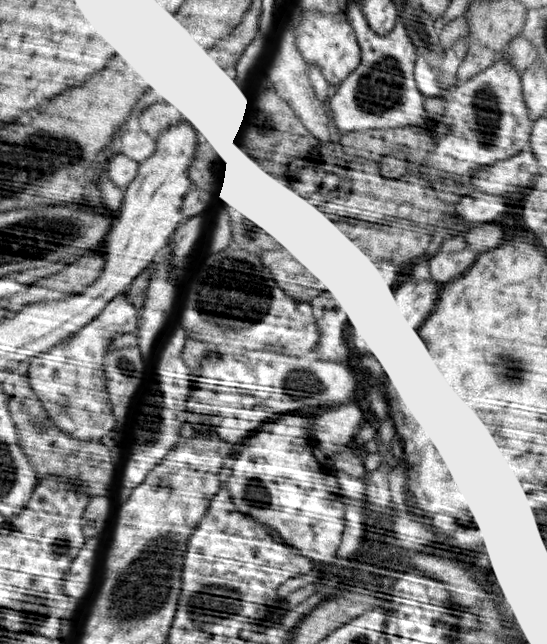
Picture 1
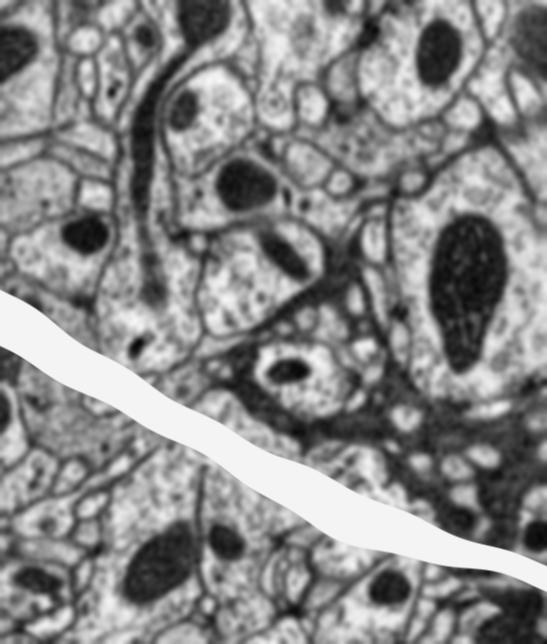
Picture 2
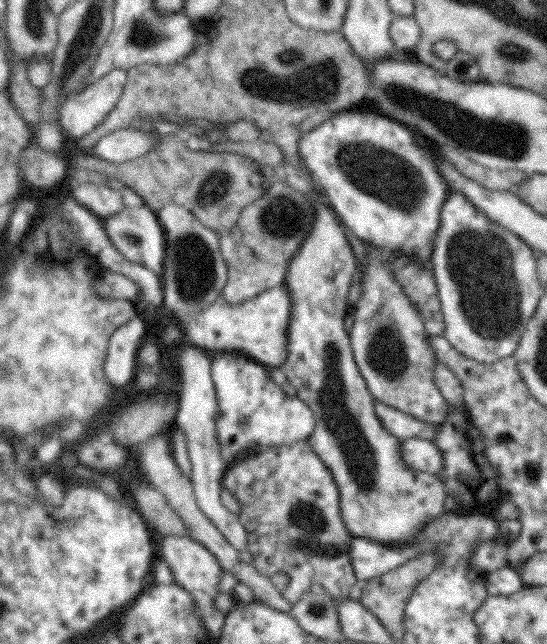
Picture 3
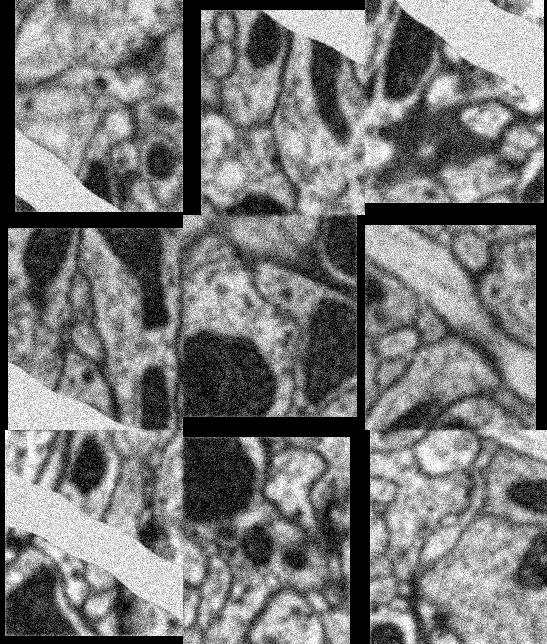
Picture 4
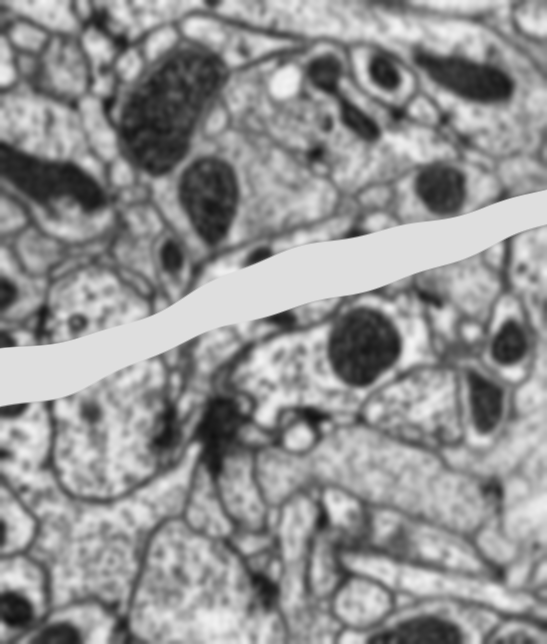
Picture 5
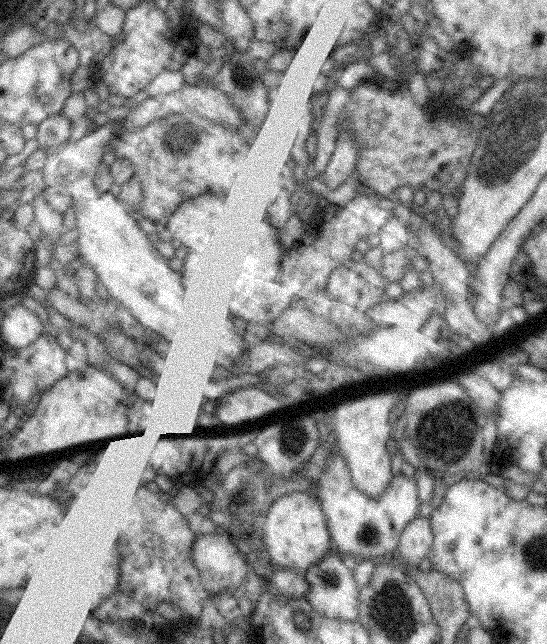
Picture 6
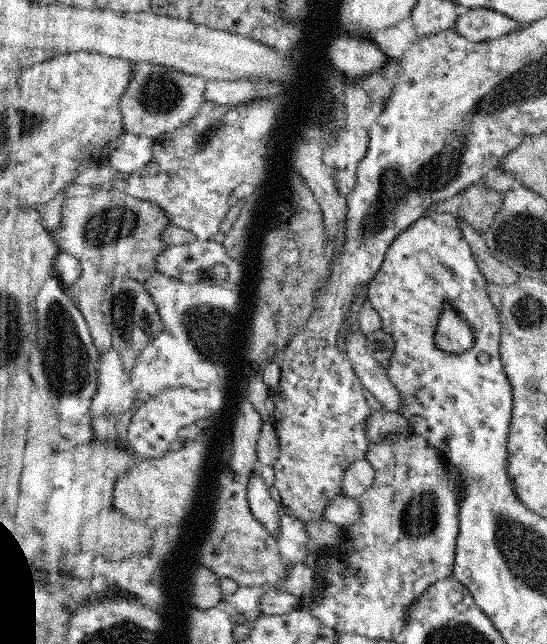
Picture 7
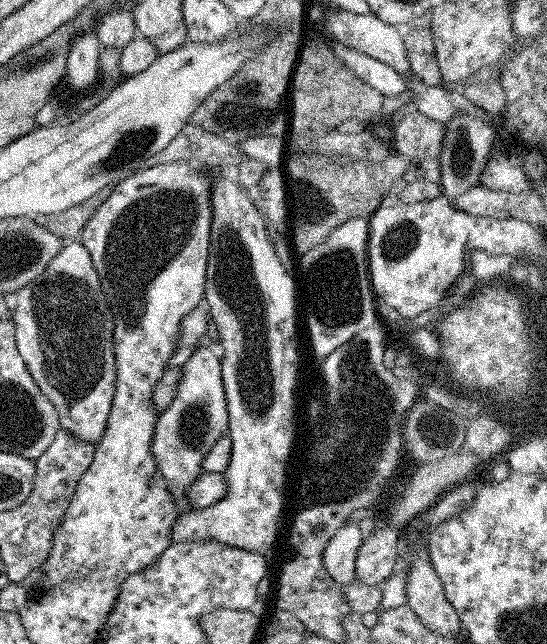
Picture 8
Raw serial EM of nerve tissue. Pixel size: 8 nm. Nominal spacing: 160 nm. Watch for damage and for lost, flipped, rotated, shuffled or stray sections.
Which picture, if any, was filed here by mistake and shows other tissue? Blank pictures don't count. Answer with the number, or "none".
6

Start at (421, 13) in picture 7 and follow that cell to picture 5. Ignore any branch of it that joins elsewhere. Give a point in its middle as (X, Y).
(24, 36)

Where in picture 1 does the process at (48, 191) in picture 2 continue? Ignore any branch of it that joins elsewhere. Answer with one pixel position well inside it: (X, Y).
(74, 279)

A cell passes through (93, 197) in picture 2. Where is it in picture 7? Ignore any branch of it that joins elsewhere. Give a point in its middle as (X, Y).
(541, 324)

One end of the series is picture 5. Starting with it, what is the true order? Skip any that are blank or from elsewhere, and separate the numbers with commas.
5, 7, 4, 8, 3, 1, 2

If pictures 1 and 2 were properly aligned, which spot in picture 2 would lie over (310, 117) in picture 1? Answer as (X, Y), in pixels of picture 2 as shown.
(280, 31)

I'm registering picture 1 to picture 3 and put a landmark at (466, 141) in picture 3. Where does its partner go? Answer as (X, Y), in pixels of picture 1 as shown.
(92, 238)

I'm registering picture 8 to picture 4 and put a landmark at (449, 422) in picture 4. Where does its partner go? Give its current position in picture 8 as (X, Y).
(174, 210)

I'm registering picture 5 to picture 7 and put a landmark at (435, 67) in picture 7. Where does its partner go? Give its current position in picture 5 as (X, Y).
(49, 107)

